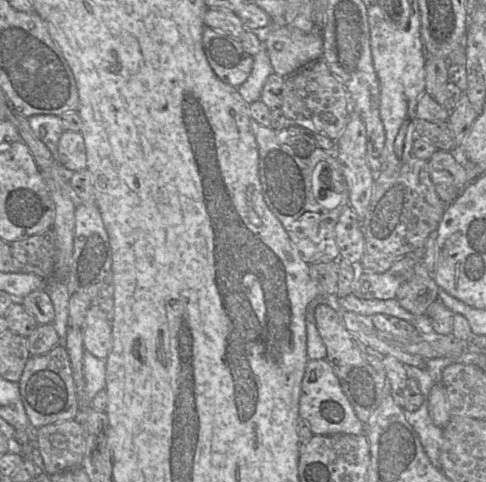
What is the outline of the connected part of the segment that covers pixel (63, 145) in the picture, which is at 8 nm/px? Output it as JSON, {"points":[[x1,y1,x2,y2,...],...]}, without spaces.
{"points":[[64,130,57,147,57,161,69,172,87,167,85,142,80,132]]}

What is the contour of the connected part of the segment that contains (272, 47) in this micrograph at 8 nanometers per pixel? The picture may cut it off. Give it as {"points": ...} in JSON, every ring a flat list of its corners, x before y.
{"points":[[274,26,265,41,265,49,274,72,286,77,297,69,321,59,321,31,305,33,289,26]]}

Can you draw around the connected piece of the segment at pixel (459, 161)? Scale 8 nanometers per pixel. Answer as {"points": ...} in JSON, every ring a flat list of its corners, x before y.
{"points":[[460,148,437,150,428,160,431,180,438,196,445,204,452,203,469,184]]}

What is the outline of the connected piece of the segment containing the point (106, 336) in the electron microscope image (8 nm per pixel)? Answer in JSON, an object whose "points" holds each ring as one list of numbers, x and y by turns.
{"points":[[97,304,89,307,81,332,84,350,106,361,112,349,112,319]]}

